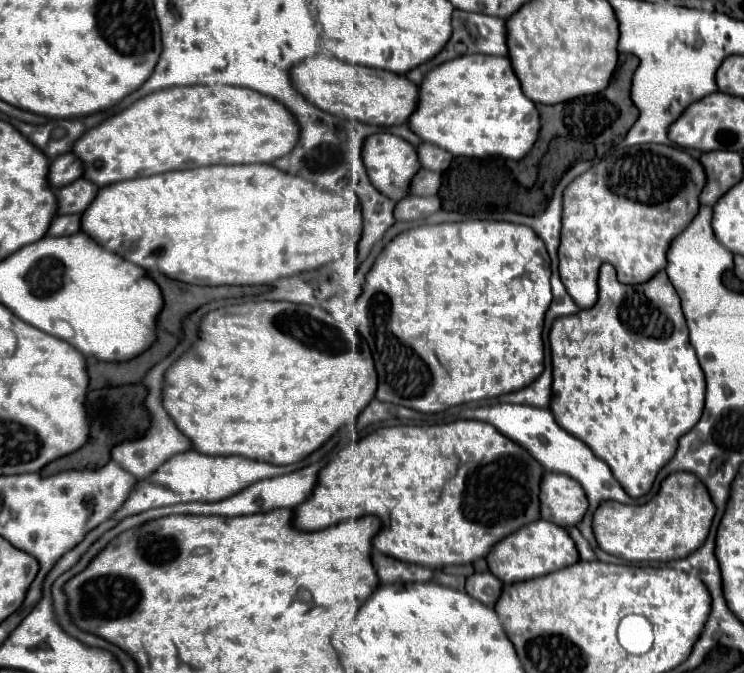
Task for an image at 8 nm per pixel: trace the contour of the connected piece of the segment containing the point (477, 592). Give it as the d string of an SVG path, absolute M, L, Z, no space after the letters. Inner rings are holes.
M473 573L467 577L467 583L465 583L465 591L489 607L493 607L493 603L497 601L501 587L503 583L491 573Z

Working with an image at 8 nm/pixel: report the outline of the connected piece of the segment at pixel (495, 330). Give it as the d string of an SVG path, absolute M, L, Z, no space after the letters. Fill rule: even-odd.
M442 211L436 213L437 221L434 223L407 229L387 243L387 247L377 255L373 267L365 275L363 291L355 299L353 315L351 315L355 329L367 341L367 345L373 353L373 359L375 359L375 369L377 369L377 377L379 377L375 397L379 401L403 405L403 407L409 407L409 409L415 409L415 411L421 411L421 413L439 413L439 411L445 411L453 405L461 405L461 403L467 403L467 401L497 397L497 395L503 395L503 393L517 391L517 389L529 385L531 381L535 381L543 371L541 331L543 331L545 311L551 303L549 257L547 257L547 251L545 251L541 237L537 237L537 233L533 233L525 225L506 221L480 221L479 219L469 218L465 221L444 223L444 221L440 221L440 212Z

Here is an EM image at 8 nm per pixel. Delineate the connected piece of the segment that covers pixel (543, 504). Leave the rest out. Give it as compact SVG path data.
M545 473L541 479L539 515L545 521L557 523L559 527L575 525L587 511L585 493L567 475Z

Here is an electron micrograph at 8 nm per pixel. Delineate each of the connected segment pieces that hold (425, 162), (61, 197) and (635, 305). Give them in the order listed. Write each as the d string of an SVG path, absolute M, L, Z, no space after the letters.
M421 143L417 147L417 157L419 157L421 167L429 171L445 171L451 163L451 155L447 151L429 143Z
M77 179L71 185L65 185L57 191L57 215L83 213L89 203L95 199L97 187L87 179Z
M603 263L597 303L579 313L557 317L549 331L549 345L553 363L549 409L555 421L567 433L589 445L591 451L611 467L613 477L627 495L635 499L645 495L659 469L675 453L679 437L699 421L705 399L703 369L689 343L681 301L667 273L659 271L645 283L625 285L617 281L613 265Z

